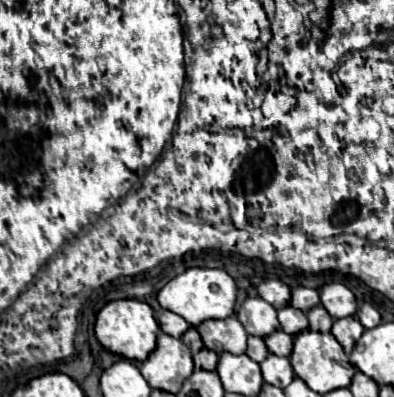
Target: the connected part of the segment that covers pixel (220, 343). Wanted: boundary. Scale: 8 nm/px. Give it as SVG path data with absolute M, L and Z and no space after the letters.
M228 316L224 320L206 320L198 326L198 332L204 340L204 346L216 354L242 354L246 350L248 334L236 316Z

